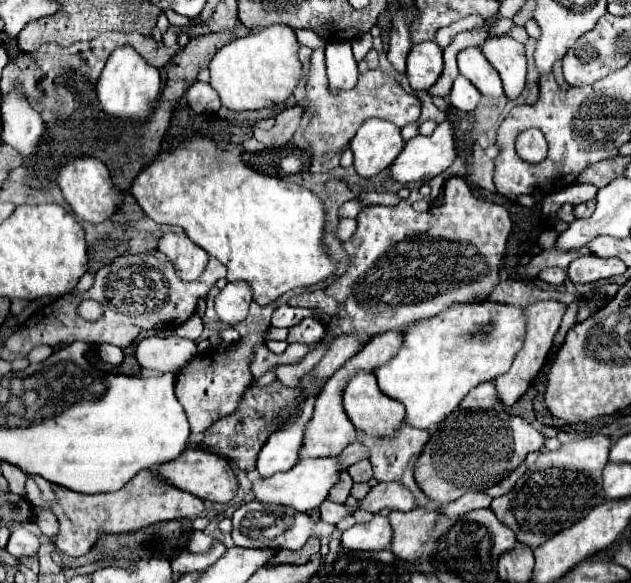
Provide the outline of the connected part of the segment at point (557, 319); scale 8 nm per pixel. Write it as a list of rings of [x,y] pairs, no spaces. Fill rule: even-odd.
[[[546,300],[546,302],[528,304],[528,306],[524,306],[522,310],[524,310],[524,318],[526,318],[526,338],[524,338],[522,350],[516,354],[512,368],[510,368],[506,374],[502,374],[502,376],[498,376],[498,378],[494,380],[496,392],[498,392],[498,400],[500,400],[504,406],[512,406],[516,400],[520,400],[520,396],[530,388],[532,380],[536,378],[536,374],[538,374],[540,368],[544,366],[546,356],[548,356],[548,352],[552,350],[554,336],[556,336],[556,332],[558,332],[558,328],[560,328],[562,316],[564,316],[564,312],[566,312],[566,304],[554,302],[554,300]]]

